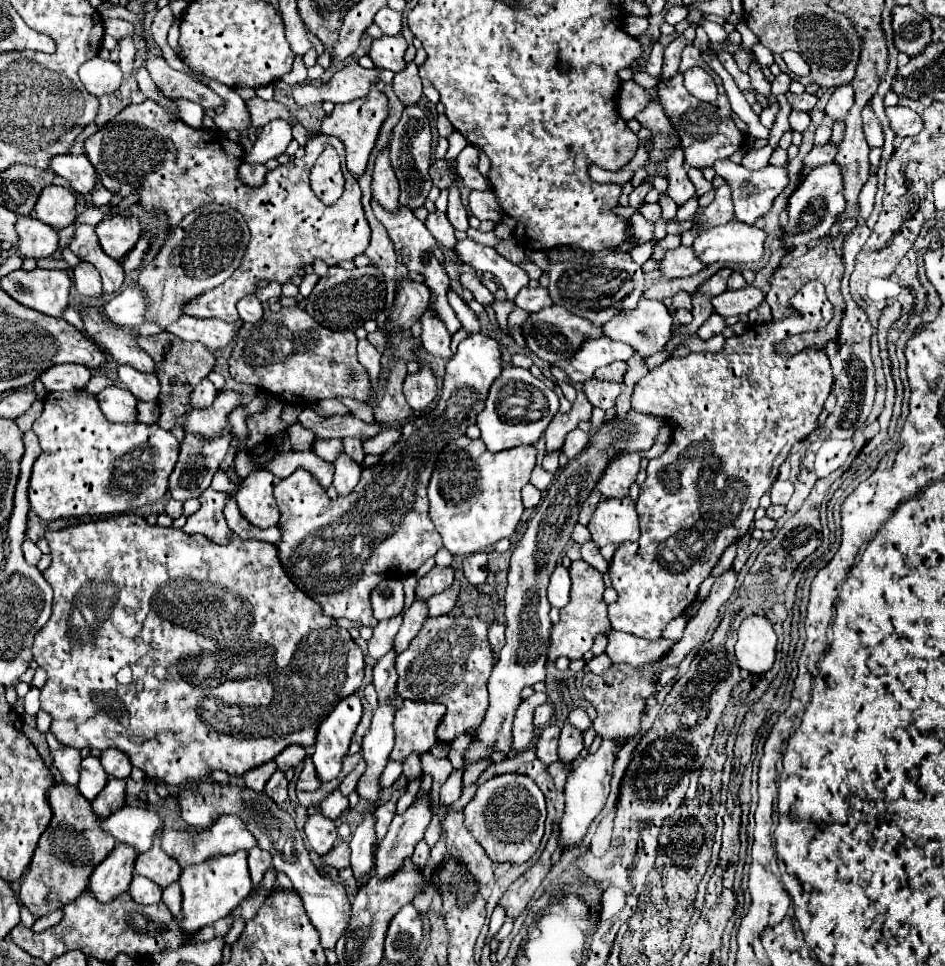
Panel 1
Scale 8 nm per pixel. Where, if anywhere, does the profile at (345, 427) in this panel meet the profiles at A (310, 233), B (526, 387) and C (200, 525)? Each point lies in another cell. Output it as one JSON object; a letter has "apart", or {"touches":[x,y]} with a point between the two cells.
{"A":"apart","B":"apart","C":"apart"}

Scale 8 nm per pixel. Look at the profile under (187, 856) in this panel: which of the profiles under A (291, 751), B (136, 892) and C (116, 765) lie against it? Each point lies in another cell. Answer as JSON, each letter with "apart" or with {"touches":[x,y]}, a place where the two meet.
{"A":"apart","B":"apart","C":"apart"}

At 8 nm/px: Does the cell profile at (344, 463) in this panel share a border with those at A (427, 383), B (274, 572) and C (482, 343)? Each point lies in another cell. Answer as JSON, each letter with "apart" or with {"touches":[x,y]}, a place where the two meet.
{"A":"apart","B":"apart","C":{"touches":[355,485]}}

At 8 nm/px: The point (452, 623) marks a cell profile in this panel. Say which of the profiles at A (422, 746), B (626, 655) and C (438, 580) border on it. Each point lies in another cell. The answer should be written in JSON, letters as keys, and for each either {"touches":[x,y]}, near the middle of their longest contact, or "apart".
{"A":{"touches":[431,702]},"B":"apart","C":"apart"}

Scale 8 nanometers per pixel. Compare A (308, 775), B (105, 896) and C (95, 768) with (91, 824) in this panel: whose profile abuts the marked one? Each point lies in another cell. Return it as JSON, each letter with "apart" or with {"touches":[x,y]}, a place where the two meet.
{"A":"apart","B":{"touches":[99,863]},"C":{"touches":[82,795]}}

